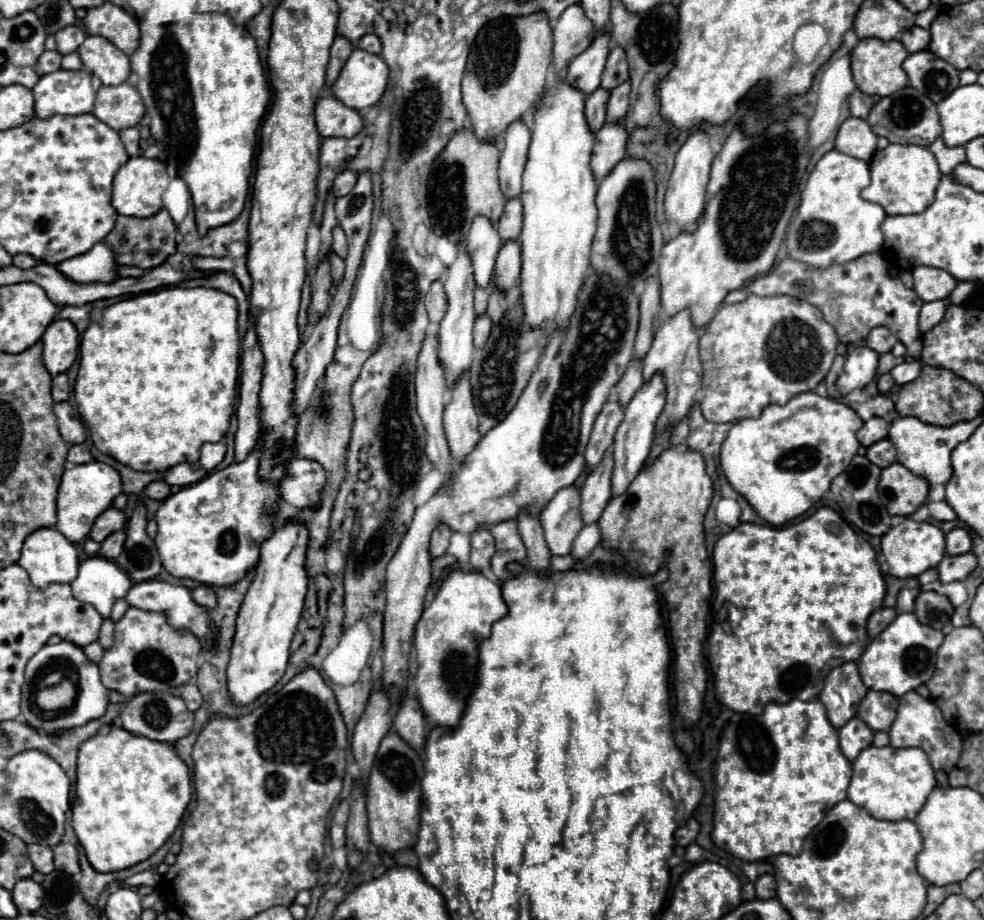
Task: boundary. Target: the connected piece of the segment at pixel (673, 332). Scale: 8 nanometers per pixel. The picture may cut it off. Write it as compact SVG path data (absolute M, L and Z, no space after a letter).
M688 308L680 310L678 314L664 318L664 322L654 334L648 354L644 356L644 380L650 380L652 374L662 372L666 378L666 390L668 390L666 408L658 420L656 434L660 434L666 428L666 424L676 424L690 412L694 404L694 394L702 386L702 364L698 356L700 334L702 334L700 328L696 328L690 320L690 310Z

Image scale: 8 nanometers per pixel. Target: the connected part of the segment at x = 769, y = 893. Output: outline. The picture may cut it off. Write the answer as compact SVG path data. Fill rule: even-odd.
M764 874L756 880L756 898L776 898L776 882L774 876Z

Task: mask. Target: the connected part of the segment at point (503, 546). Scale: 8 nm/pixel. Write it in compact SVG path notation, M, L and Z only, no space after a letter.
M502 520L498 524L490 526L490 532L496 540L496 554L492 556L492 572L502 582L510 578L510 572L506 570L508 562L524 562L526 548L522 546L522 538L518 538L518 528L514 520Z

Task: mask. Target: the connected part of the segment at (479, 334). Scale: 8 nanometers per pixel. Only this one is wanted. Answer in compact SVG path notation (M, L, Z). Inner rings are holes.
M480 314L476 318L476 324L474 324L474 346L484 346L486 338L490 336L490 330L492 330L492 320L488 314Z

